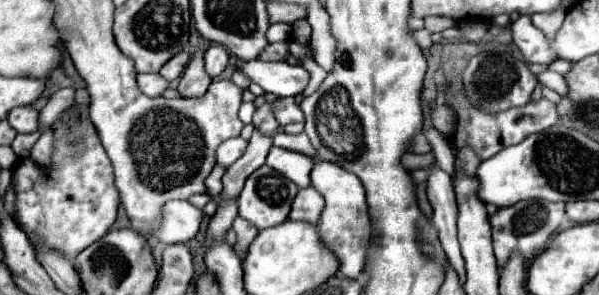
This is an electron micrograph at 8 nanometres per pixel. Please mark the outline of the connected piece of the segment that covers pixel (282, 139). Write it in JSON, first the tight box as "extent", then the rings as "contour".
{"extent":[273,131,317,159],"contour":[[[279,131],[275,133],[273,137],[273,145],[275,147],[281,147],[281,149],[289,149],[289,151],[297,151],[297,153],[303,153],[307,157],[313,157],[317,159],[317,153],[315,153],[315,147],[311,145],[307,133],[299,133],[299,135],[287,135],[285,131]]]}

